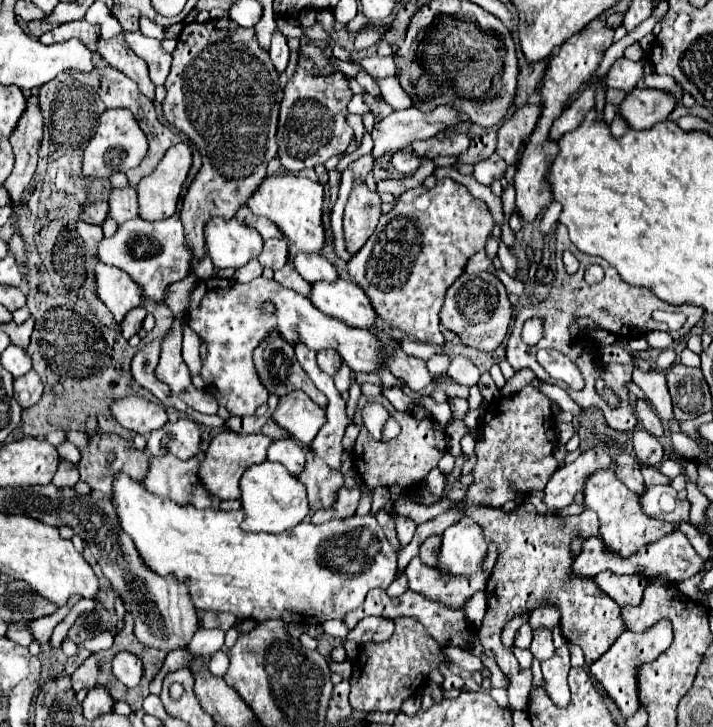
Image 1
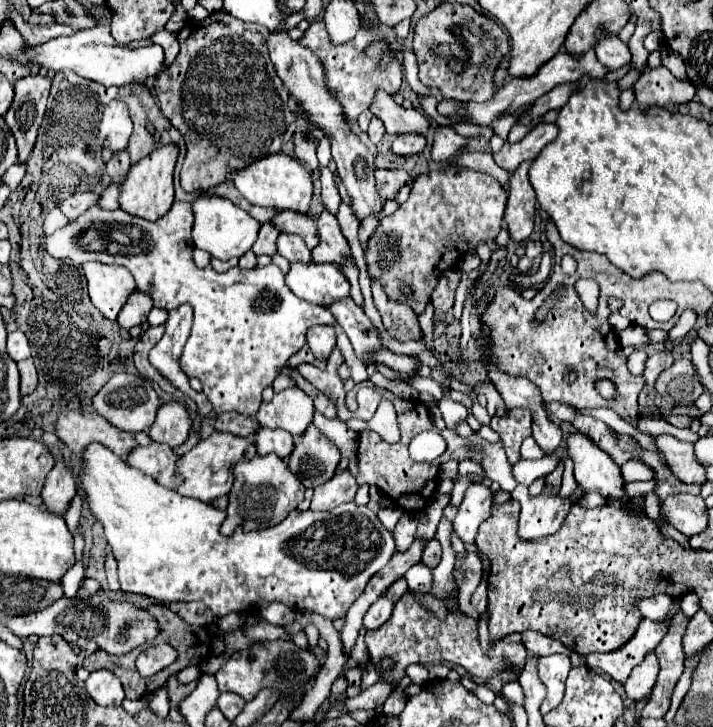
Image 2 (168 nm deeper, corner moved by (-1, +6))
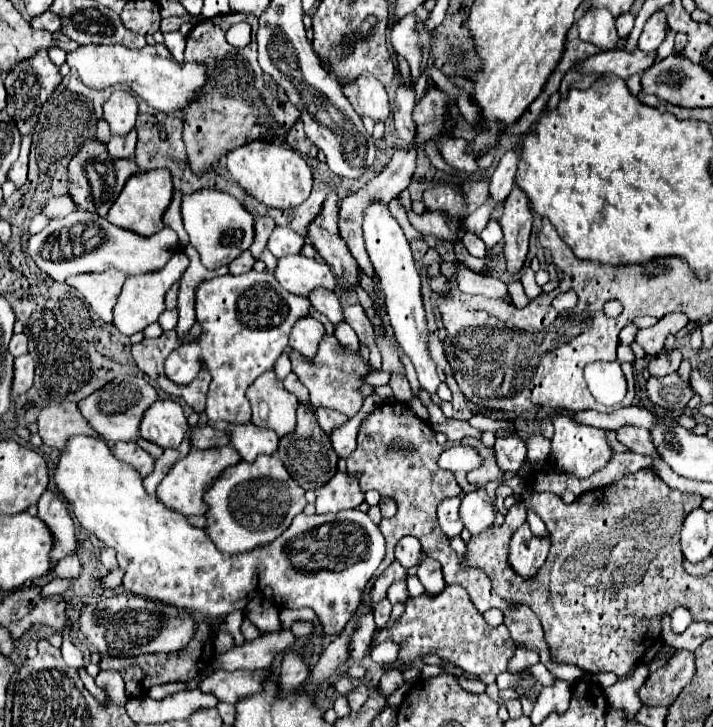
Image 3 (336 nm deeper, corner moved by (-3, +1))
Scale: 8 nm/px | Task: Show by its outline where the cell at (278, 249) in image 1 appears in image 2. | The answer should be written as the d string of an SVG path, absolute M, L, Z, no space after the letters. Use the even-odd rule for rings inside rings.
M270 222L262 224L260 234L258 234L258 240L252 246L254 254L256 256L262 256L262 254L274 256L276 254L276 240L278 240L278 236L280 236L280 230L276 226L272 226Z

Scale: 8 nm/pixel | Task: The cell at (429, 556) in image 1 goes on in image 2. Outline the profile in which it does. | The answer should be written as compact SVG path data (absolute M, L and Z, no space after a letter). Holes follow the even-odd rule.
M432 538L430 542L426 542L426 548L424 548L424 554L422 554L422 562L430 568L436 568L436 564L440 562L440 542L436 538Z

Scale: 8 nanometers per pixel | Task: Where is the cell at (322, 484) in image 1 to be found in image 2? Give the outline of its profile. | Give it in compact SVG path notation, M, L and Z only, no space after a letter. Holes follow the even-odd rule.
M308 426L304 436L296 440L296 448L288 458L288 468L294 474L298 472L306 488L316 488L334 476L338 462L338 448L316 426Z

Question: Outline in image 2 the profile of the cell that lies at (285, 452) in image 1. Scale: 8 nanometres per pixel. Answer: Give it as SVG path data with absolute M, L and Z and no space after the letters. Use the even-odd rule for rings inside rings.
M260 428L254 434L254 442L256 442L260 456L274 452L280 458L288 458L292 454L292 448L294 448L292 434L288 434L284 430L272 430L272 428Z

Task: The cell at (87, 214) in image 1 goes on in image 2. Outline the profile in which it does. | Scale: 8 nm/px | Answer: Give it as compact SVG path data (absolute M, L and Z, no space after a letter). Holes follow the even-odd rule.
M76 192L60 204L60 210L68 216L68 220L76 220L76 216L84 214L90 206L98 204L98 196L100 194L96 192Z

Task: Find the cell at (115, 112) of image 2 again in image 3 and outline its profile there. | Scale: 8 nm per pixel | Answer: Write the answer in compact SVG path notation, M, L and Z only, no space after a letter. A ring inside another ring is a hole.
M118 89L104 103L104 119L110 123L110 131L116 135L126 135L130 129L134 129L136 115L138 103L136 97L128 91Z

